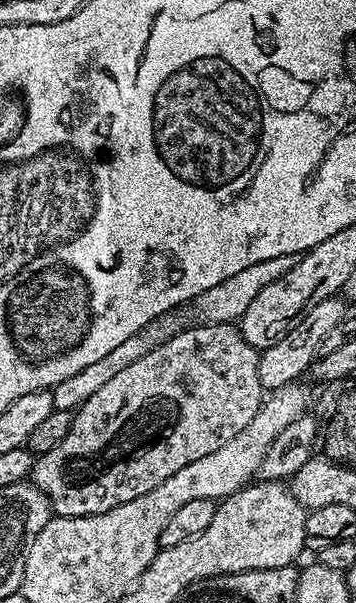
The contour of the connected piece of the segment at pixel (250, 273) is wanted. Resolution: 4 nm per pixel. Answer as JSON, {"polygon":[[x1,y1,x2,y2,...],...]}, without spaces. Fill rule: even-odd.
{"polygon":[[285,255,284,257,272,257,268,261,260,261,256,265,248,265,246,269,240,269,240,273,236,273,236,277,228,277,228,281,200,293,192,300,194,315,198,319,194,319,192,312,186,311,190,309,178,309,171,314,153,319,151,323,140,329,140,333,132,333,132,337,128,337,128,341,116,345,116,349,110,350,102,360,80,369,80,373,68,377,67,380,60,381,60,385,56,385,52,389,54,409,73,412,81,407,84,401,88,401,88,397,92,397,92,393,98,392,111,377,116,377,116,373,120,373,120,369,128,369,128,365,132,365,132,361,140,361,140,357,144,357,144,353,152,353,152,349,156,349,178,332,185,331,195,320,199,324,234,323,241,320,244,309,248,309,248,305,252,305,256,293,260,293,260,289,264,289,264,285,272,285,272,281,280,279,284,273,292,270,295,262,295,256]]}

